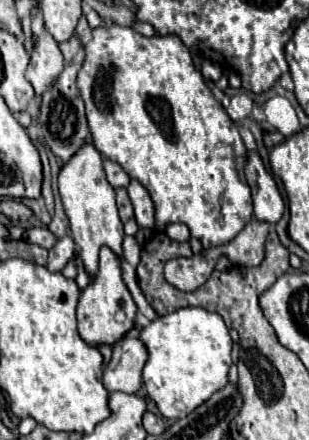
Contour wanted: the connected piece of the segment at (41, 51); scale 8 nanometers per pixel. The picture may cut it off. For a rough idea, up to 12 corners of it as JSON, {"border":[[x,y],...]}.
{"border":[[39,33],[27,69],[37,95],[57,79],[63,53],[57,41]]}

